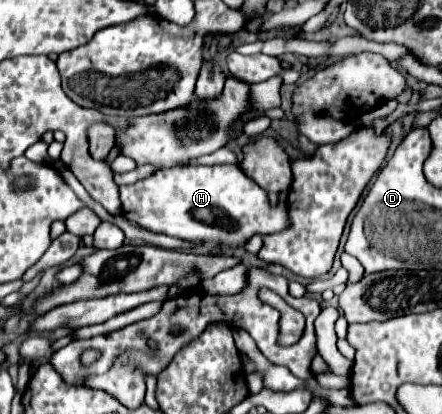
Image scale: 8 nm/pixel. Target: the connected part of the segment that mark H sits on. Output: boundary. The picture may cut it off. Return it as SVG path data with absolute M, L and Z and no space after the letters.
M239 165L159 169L133 185L121 185L119 197L121 213L131 223L187 241L243 245L255 233L277 233L287 225L285 205L269 205L267 193L251 181Z

